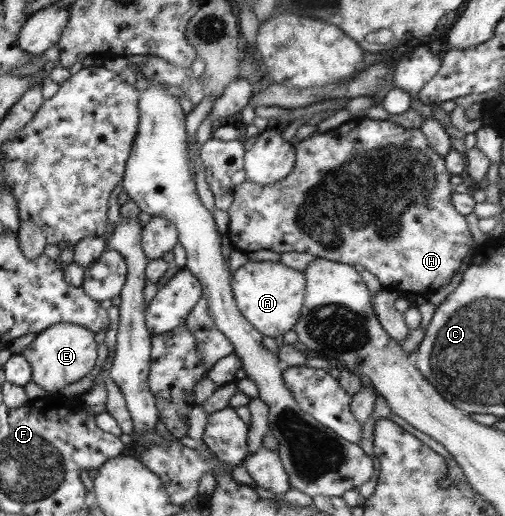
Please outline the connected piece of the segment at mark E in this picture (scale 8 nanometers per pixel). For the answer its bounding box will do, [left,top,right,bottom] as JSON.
[21,323,96,396]

